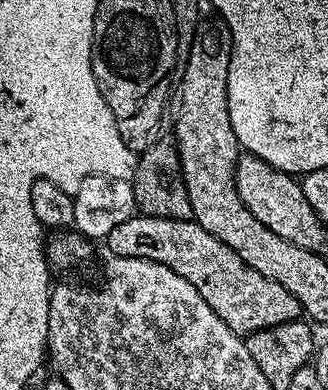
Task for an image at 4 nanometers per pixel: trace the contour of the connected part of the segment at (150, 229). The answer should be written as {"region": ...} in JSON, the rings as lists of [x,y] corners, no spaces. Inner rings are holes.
{"region":[[[136,213],[130,219],[121,221],[121,225],[117,225],[117,229],[108,233],[105,246],[111,250],[112,256],[152,259],[173,269],[181,277],[185,277],[185,281],[192,283],[197,289],[197,293],[201,293],[201,297],[205,297],[205,301],[213,309],[213,313],[217,313],[217,317],[225,320],[229,329],[233,329],[240,337],[249,336],[261,329],[276,327],[279,323],[294,323],[300,318],[301,308],[297,297],[293,297],[293,293],[289,293],[289,289],[285,289],[285,285],[277,285],[277,281],[257,273],[257,269],[245,265],[245,261],[241,261],[241,257],[237,257],[237,253],[233,253],[233,249],[229,249],[229,245],[225,245],[220,239],[213,237],[213,233],[201,229],[201,225],[191,219],[166,219],[165,217]]]}

